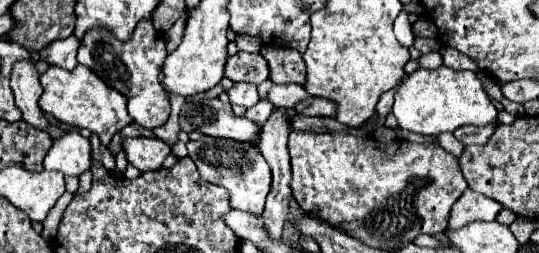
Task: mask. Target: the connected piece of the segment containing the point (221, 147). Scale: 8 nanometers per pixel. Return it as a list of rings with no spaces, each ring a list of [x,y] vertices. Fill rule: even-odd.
[[[202,137],[200,141],[188,141],[188,155],[196,163],[202,179],[222,185],[230,193],[230,205],[242,209],[254,217],[260,217],[264,211],[266,197],[270,193],[272,171],[256,143],[238,143],[228,139]]]

